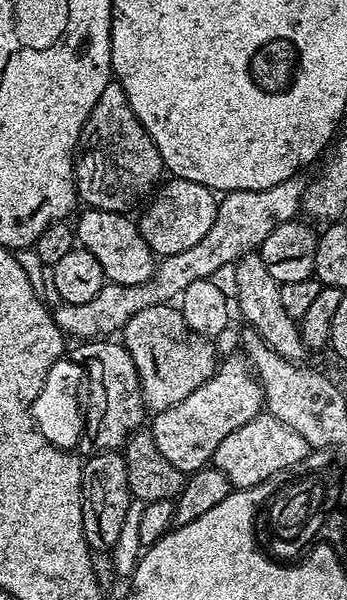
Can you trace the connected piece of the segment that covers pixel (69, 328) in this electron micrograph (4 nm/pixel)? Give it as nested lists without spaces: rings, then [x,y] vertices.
[[[296,176],[273,188],[224,193],[218,199],[213,226],[193,248],[164,257],[151,273],[151,278],[141,284],[107,282],[101,292],[97,292],[97,296],[93,296],[93,300],[88,300],[85,304],[64,302],[54,307],[55,323],[68,339],[103,340],[108,336],[118,335],[127,321],[137,316],[137,312],[174,303],[193,281],[202,278],[214,279],[216,272],[226,265],[238,262],[250,252],[258,251],[265,236],[269,236],[273,228],[292,221],[300,213],[307,184],[306,177]]]

